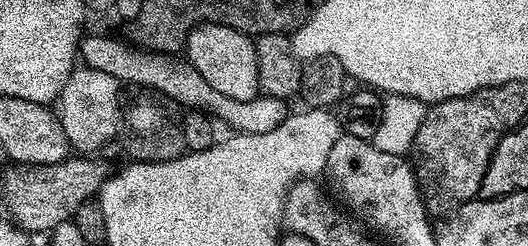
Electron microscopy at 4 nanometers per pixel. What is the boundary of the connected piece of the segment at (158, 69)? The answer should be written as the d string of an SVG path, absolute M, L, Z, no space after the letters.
M86 33L79 43L79 58L86 67L95 72L107 72L107 76L115 76L115 80L119 84L125 82L129 86L141 86L137 88L148 88L150 91L163 94L166 98L173 99L174 102L185 108L196 108L210 116L218 123L226 122L230 126L230 131L245 133L265 133L271 131L276 125L279 125L287 115L285 109L286 103L278 98L266 96L258 96L251 100L239 101L231 100L229 96L223 96L223 92L215 92L215 88L211 88L211 84L207 84L207 80L203 80L203 76L199 76L199 72L187 60L180 62L180 57L170 56L168 54L159 54L156 52L149 53L140 48L132 48L124 46L121 42L116 42L113 38L104 38L101 34Z

